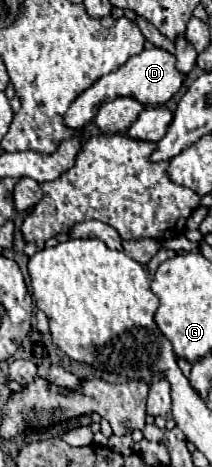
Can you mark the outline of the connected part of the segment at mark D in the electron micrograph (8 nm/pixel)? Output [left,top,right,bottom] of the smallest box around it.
[63,46,185,130]

